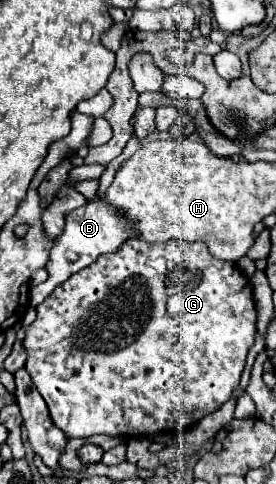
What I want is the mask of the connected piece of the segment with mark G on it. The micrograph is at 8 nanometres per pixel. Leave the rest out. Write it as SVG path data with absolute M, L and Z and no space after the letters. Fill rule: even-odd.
M142 238L124 242L116 252L102 254L94 264L74 274L70 280L62 282L54 288L54 292L36 308L36 320L26 328L24 350L28 354L26 370L46 400L50 420L58 430L62 430L68 438L90 438L96 434L122 436L122 438L146 438L158 432L184 432L192 424L200 422L206 414L218 410L226 400L230 400L234 388L240 384L242 370L246 366L246 354L254 344L256 334L256 306L252 296L252 286L248 278L240 272L238 264L224 262L214 258L204 242L184 242L184 240L168 240L168 242L142 242Z

